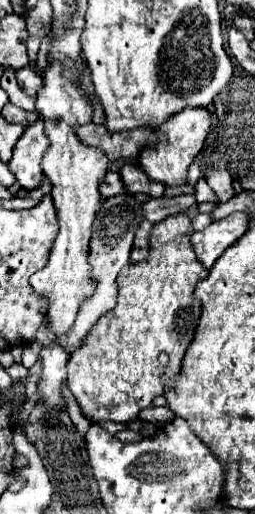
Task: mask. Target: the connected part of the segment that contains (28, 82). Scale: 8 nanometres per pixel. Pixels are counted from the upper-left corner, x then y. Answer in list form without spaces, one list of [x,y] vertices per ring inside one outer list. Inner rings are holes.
[[[27,65],[27,67],[21,67],[19,71],[17,71],[17,83],[19,83],[19,87],[27,93],[27,95],[31,95],[31,97],[35,97],[37,95],[37,89],[41,87],[41,75],[31,67],[31,65]]]

